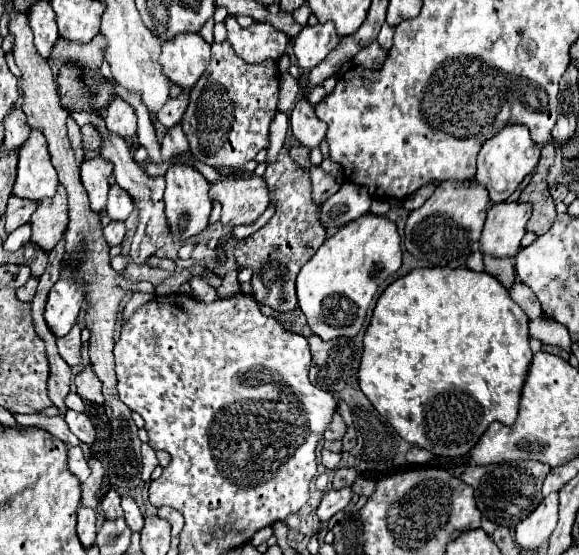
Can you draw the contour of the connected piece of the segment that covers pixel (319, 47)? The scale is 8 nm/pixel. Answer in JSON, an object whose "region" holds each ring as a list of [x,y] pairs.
{"region":[[[334,22],[306,26],[294,40],[294,54],[300,68],[312,70],[318,66],[340,42],[340,36],[334,30]]]}

